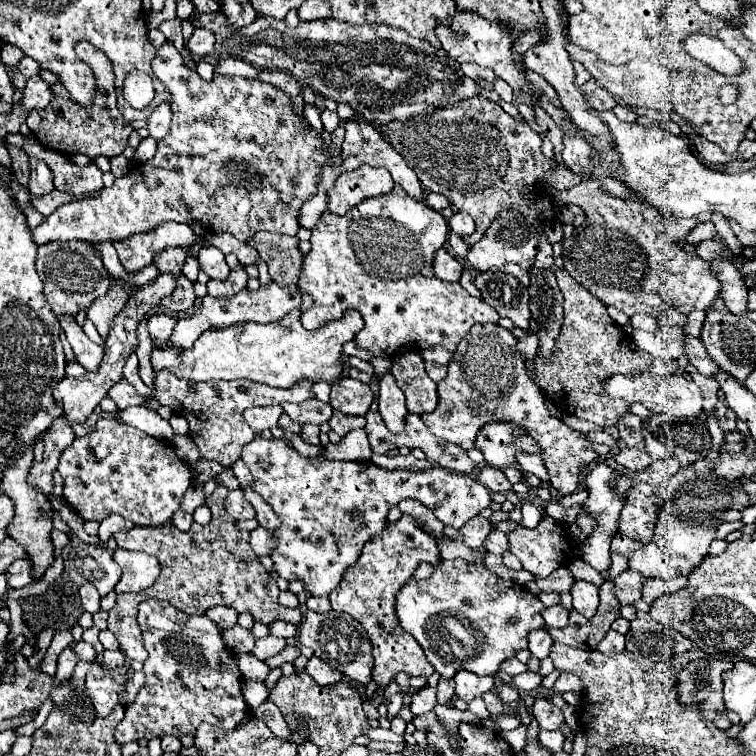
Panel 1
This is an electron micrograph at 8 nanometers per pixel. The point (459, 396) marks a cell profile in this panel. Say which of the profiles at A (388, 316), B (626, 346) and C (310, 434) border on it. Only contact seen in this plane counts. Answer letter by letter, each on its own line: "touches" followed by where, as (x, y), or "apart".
A: touches (470, 329)
B: touches (534, 381)
C: apart

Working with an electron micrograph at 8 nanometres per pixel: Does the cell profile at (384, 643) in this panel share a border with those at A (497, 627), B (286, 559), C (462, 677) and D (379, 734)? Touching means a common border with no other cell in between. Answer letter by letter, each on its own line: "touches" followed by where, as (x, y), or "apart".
A: touches (405, 630)
B: touches (358, 556)
C: apart
D: apart

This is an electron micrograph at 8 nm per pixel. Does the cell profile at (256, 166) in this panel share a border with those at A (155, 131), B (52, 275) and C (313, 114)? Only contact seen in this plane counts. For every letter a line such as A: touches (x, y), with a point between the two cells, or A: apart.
A: touches (169, 124)
B: touches (68, 240)
C: touches (315, 130)

